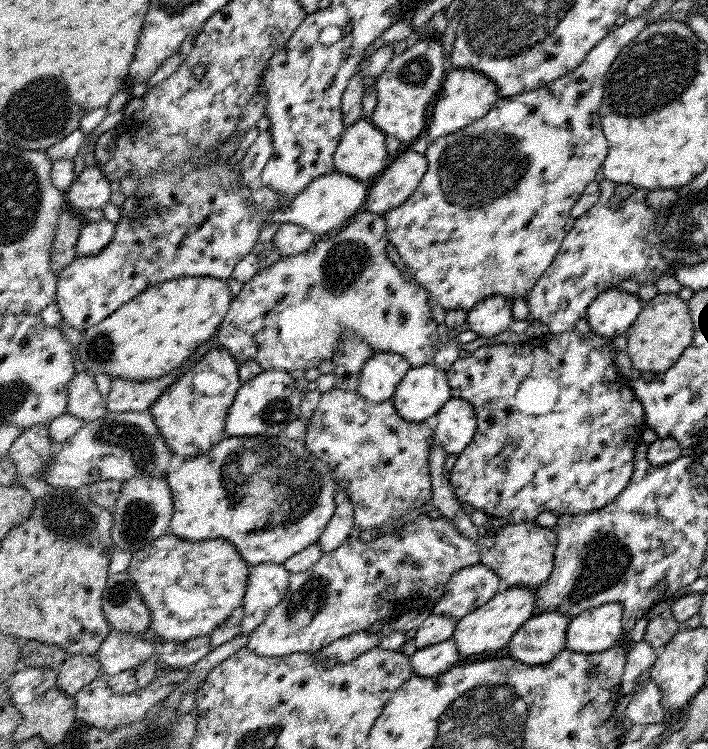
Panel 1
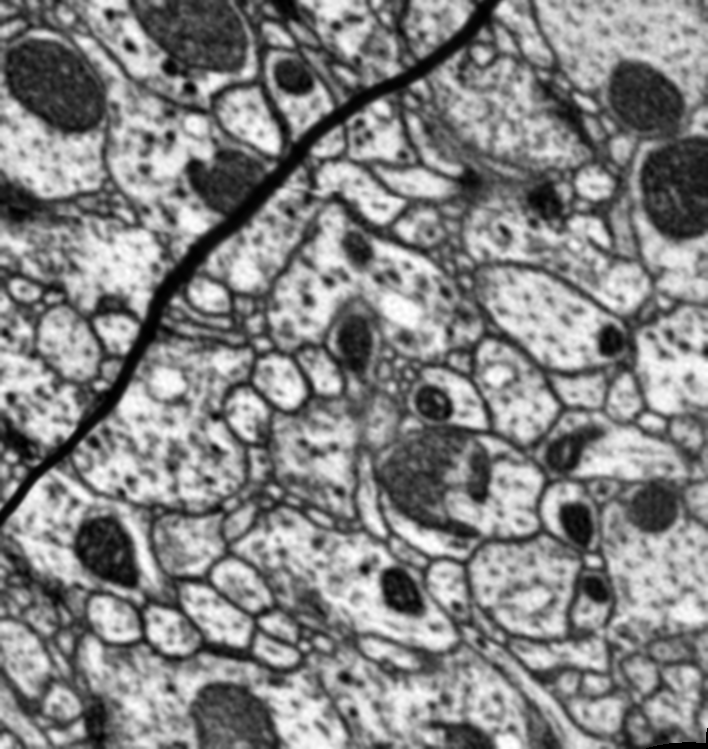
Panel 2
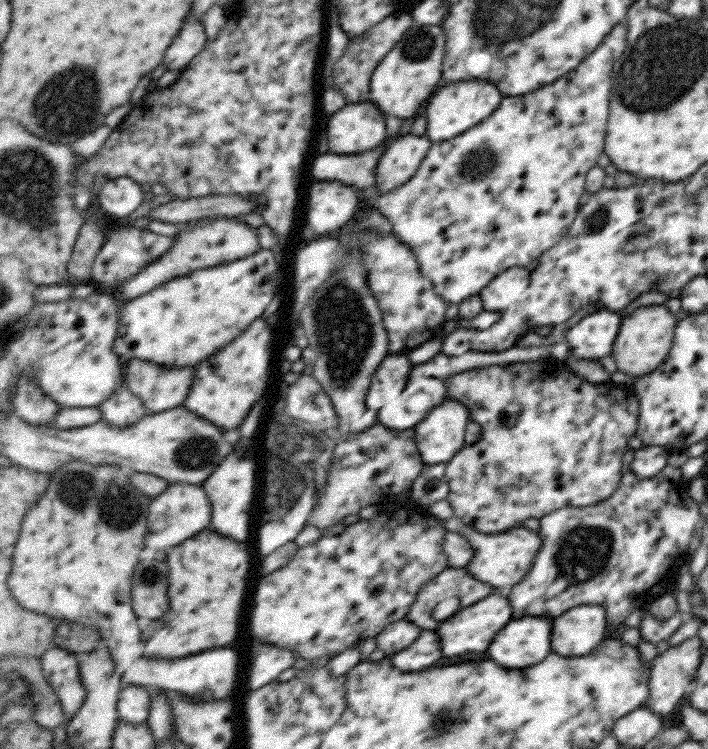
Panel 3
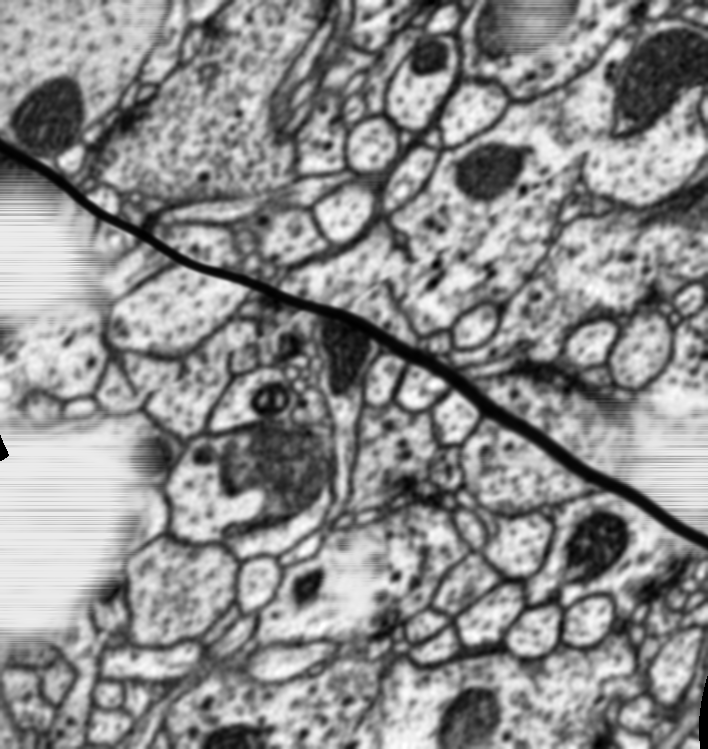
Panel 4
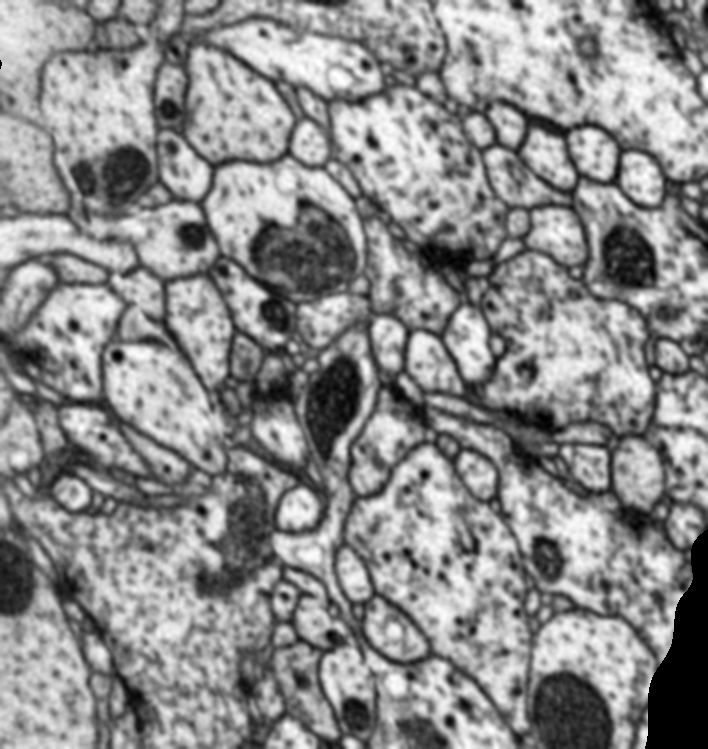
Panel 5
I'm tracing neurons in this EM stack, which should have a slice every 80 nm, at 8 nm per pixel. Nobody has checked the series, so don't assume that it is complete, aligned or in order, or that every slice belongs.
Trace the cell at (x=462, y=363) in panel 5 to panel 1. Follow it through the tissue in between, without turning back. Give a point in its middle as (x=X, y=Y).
(x=453, y=427)

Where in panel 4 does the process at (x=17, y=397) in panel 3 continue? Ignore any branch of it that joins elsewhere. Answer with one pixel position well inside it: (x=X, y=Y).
(x=40, y=410)

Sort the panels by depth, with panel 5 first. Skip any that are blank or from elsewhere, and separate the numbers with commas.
5, 3, 4, 2, 1

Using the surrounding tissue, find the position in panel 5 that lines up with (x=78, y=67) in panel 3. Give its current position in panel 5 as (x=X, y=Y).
(x=2, y=611)

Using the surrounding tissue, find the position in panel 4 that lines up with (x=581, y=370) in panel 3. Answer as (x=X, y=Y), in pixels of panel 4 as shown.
(x=578, y=384)

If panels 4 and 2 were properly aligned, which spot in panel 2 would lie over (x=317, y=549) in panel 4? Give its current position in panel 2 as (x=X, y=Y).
(x=388, y=551)

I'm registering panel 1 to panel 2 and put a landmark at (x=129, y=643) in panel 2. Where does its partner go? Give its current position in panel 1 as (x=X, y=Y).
(x=581, y=650)

